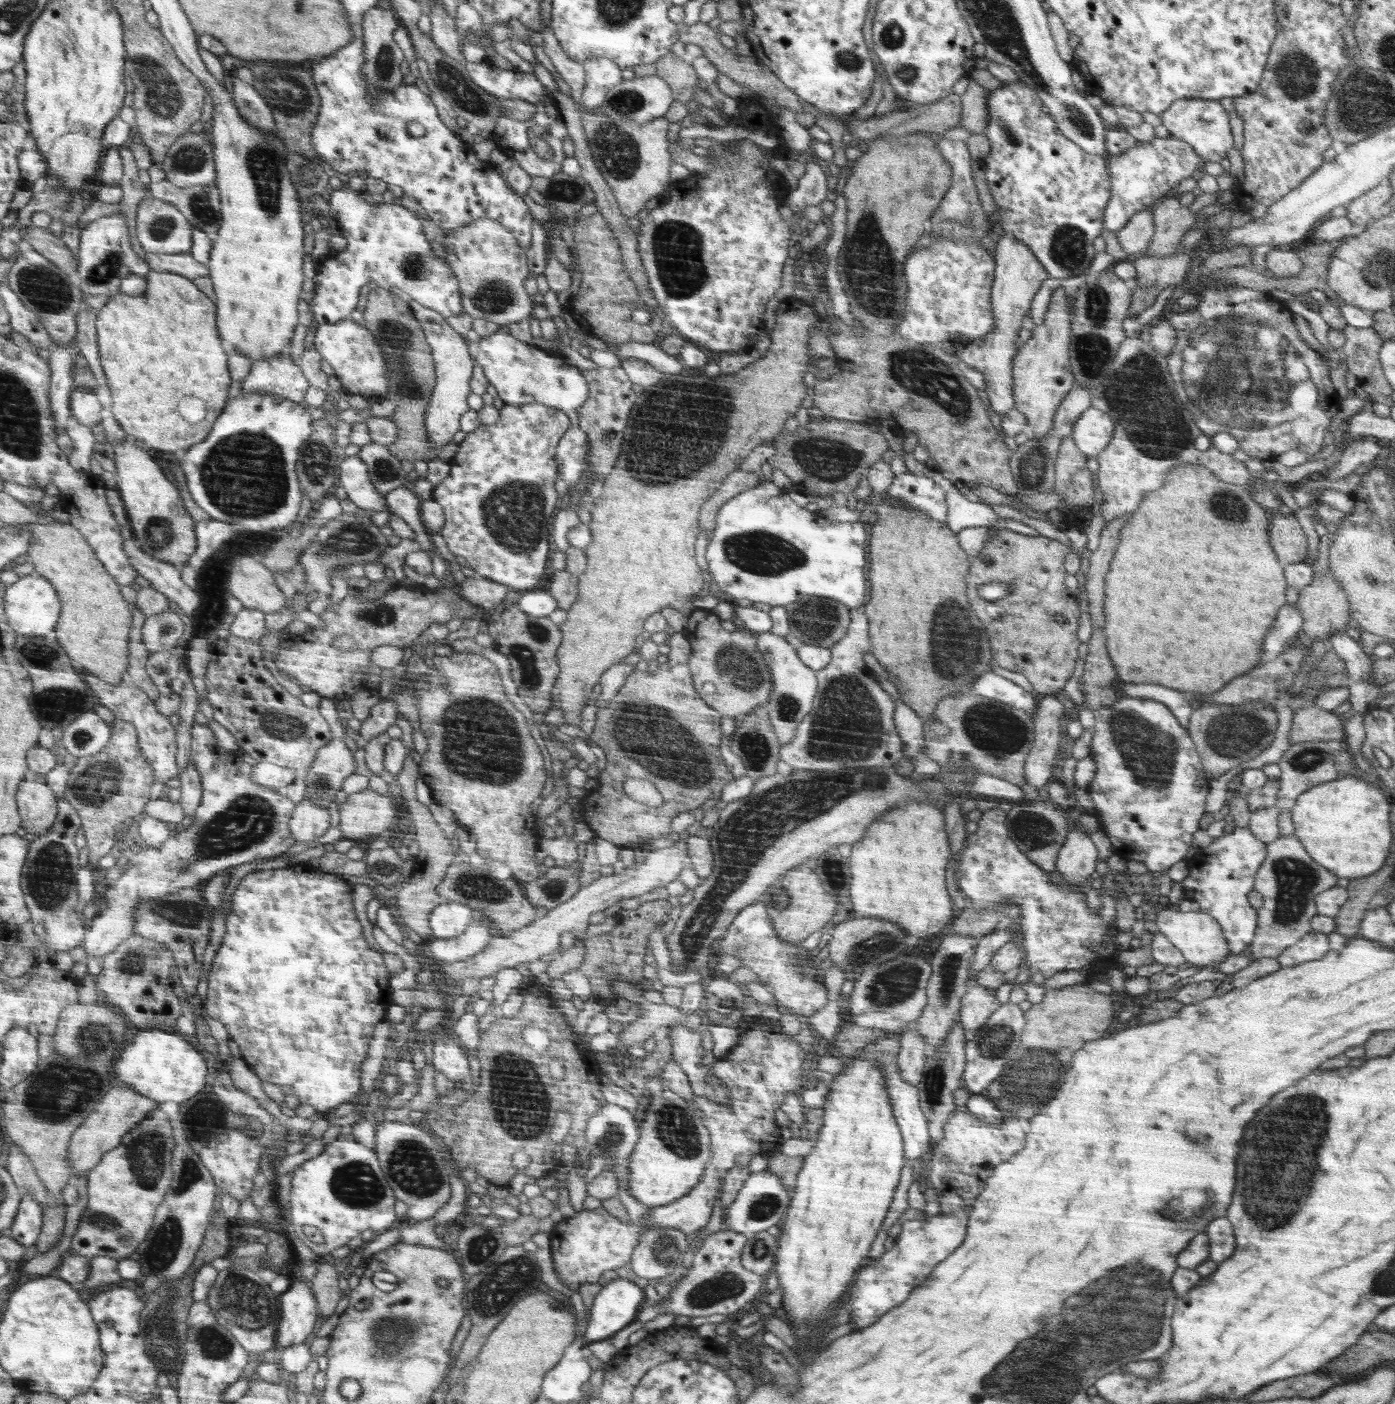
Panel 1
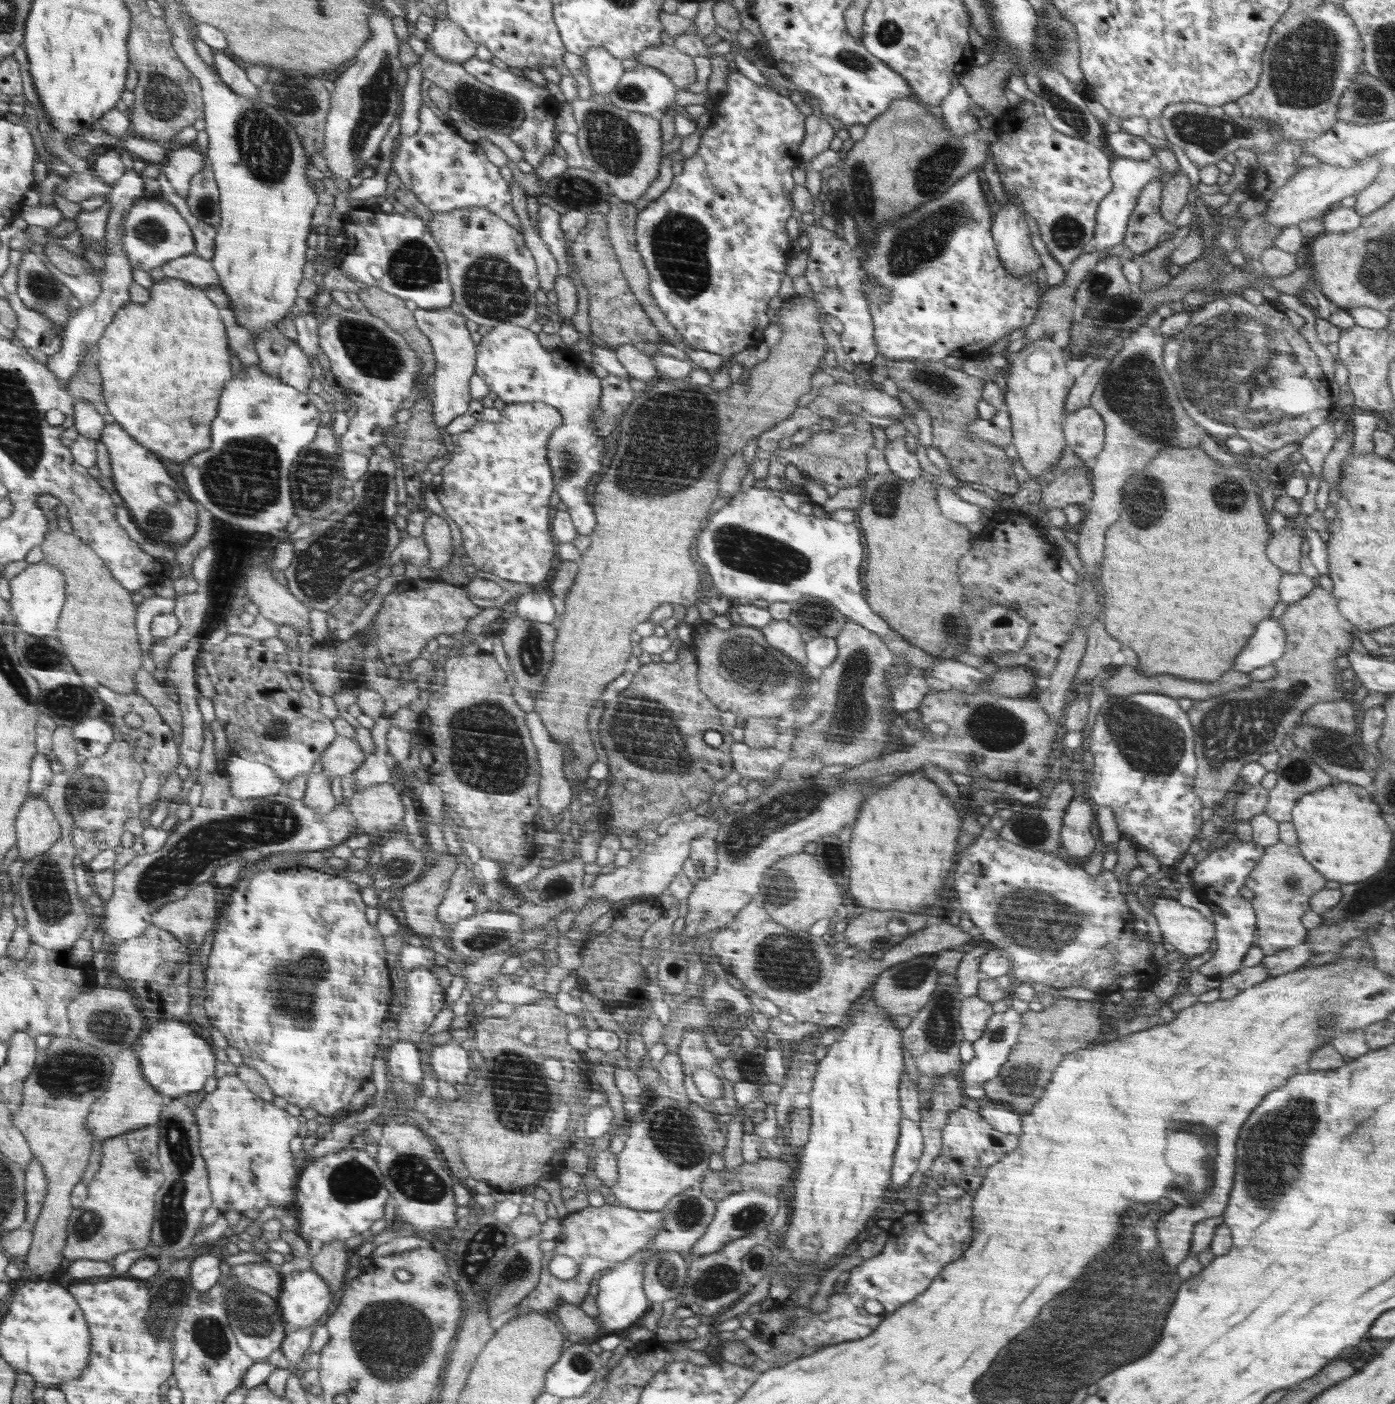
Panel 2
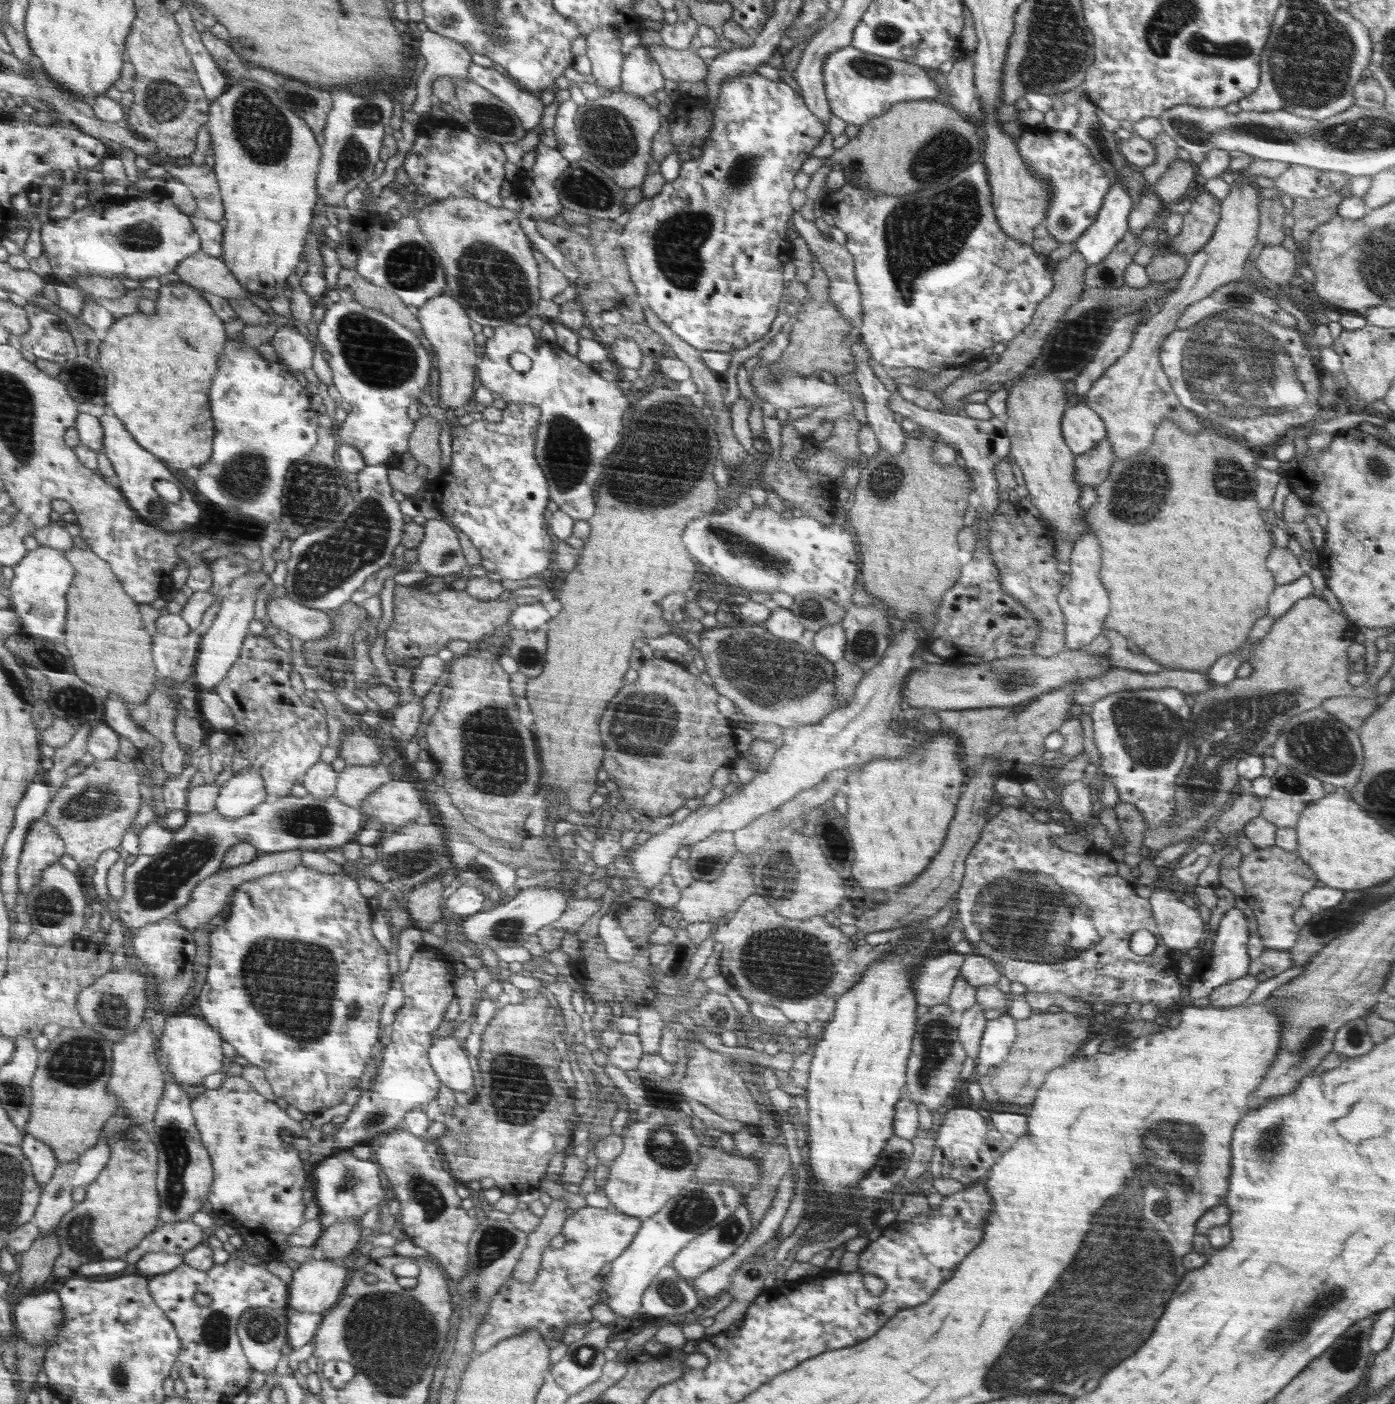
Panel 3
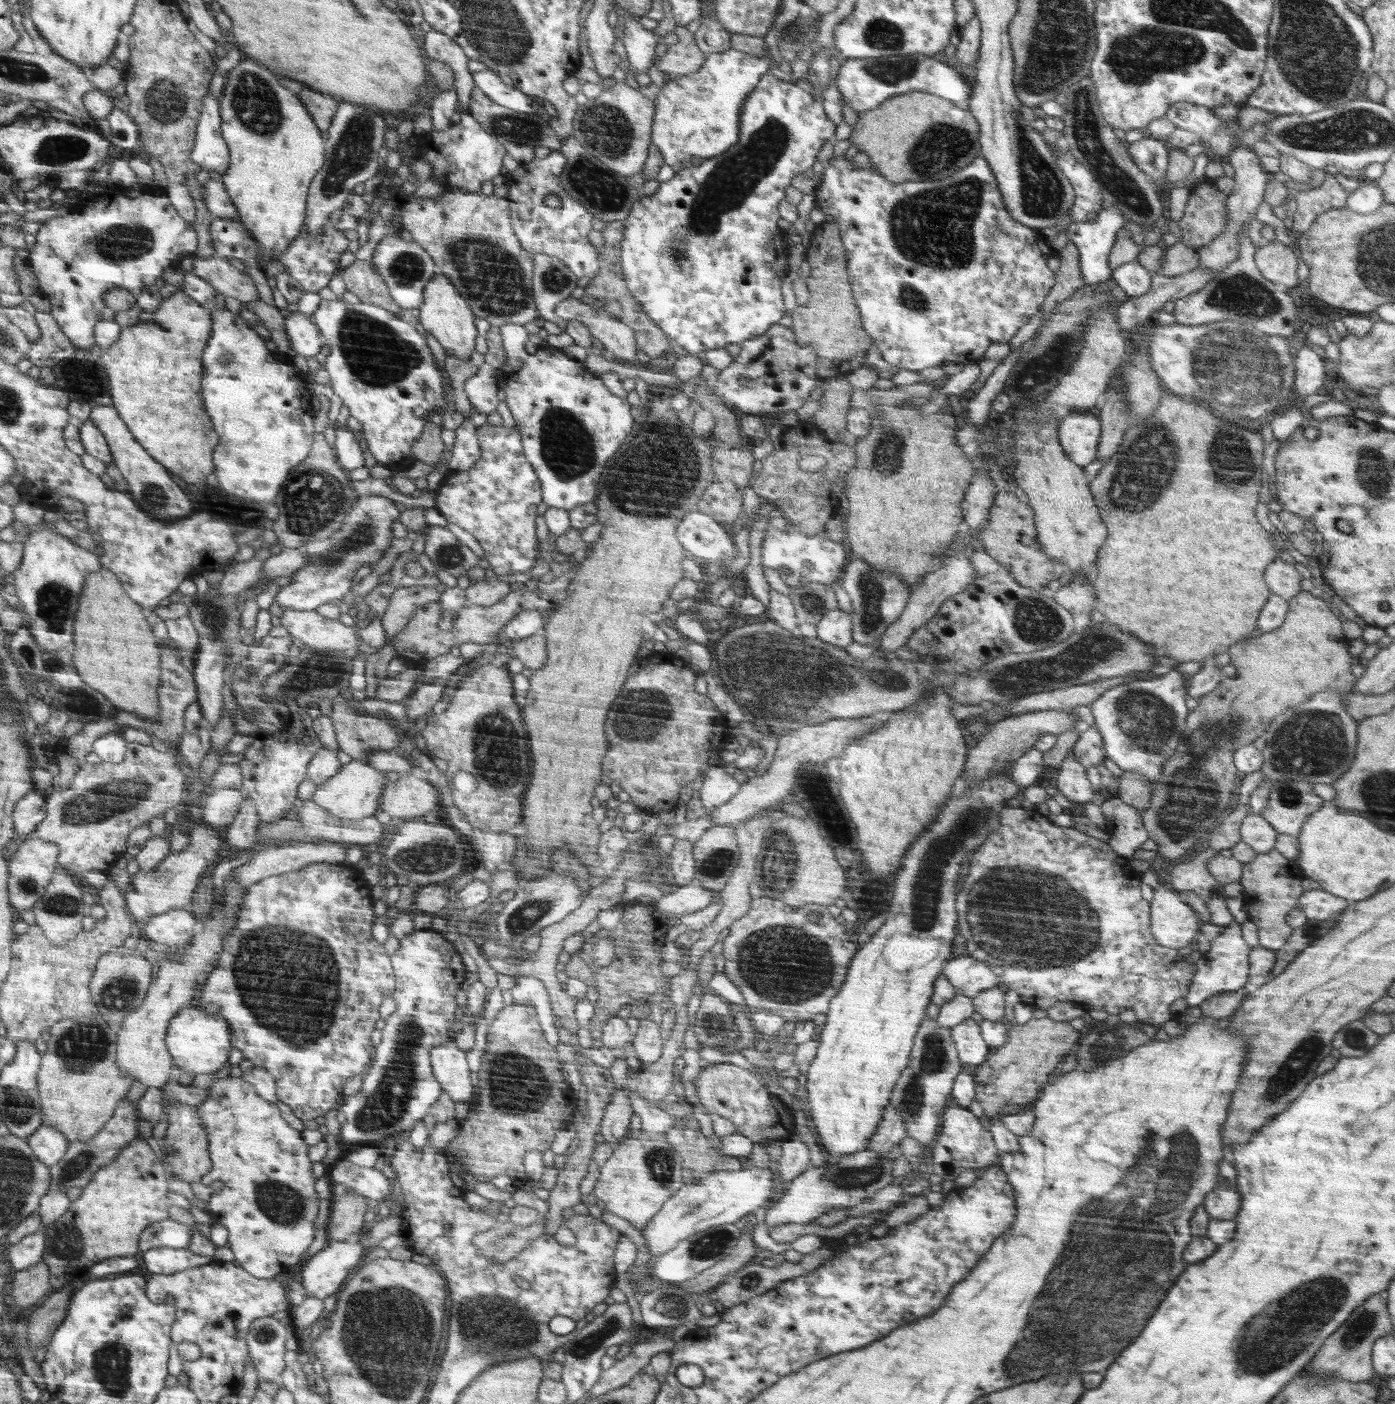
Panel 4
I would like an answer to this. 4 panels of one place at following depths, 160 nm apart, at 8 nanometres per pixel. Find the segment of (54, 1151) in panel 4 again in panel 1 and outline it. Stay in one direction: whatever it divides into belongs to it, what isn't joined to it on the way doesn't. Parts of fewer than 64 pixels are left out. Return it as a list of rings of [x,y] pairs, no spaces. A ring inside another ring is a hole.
[[[26,1192],[25,1199],[21,1204],[21,1211],[9,1234],[18,1242],[22,1242],[24,1246],[33,1247],[39,1242],[44,1226],[44,1206],[39,1204],[32,1194]]]

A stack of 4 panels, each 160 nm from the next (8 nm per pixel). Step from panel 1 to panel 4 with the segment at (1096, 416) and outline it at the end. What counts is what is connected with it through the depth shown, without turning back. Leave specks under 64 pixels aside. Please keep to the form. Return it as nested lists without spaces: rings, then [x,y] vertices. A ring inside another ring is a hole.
[[[1074,411],[1066,415],[1058,428],[1059,440],[1067,456],[1085,468],[1096,460],[1100,436],[1100,420],[1090,411]]]

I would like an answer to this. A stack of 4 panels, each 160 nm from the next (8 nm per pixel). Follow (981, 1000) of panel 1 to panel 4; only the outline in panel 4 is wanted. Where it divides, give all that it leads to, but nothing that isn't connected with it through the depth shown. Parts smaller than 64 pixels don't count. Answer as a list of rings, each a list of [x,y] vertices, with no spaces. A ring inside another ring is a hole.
[[[967,1019],[950,1030],[955,1047],[958,1048],[959,1058],[966,1072],[975,1071],[982,1062],[986,1061],[991,1048],[984,1042],[980,1034],[980,1026],[974,1020]]]

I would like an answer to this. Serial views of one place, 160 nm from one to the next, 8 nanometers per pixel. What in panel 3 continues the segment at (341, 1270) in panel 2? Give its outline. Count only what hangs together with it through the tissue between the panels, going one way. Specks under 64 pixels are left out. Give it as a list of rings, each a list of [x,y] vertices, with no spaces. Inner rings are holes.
[[[343,1220],[323,1230],[314,1246],[322,1248],[326,1260],[343,1260],[362,1238],[361,1220]]]

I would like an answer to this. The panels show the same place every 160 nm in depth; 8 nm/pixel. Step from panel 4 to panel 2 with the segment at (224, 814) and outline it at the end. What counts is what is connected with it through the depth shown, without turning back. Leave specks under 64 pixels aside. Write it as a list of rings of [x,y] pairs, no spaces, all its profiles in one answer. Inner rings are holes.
[[[232,754],[226,760],[231,795],[238,800],[254,800],[280,792],[283,780],[271,766]]]

